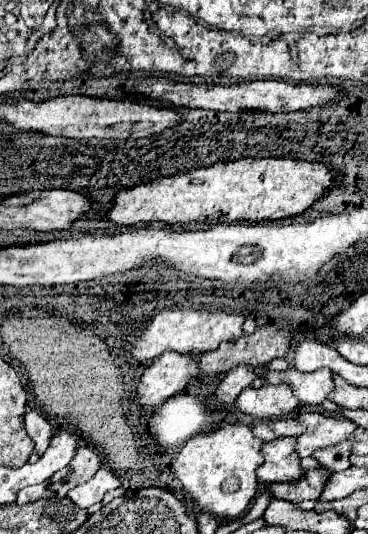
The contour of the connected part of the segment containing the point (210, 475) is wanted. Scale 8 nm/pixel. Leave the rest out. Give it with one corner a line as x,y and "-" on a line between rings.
225,425
211,435
191,437
175,459
177,479
203,511
219,517
239,517
259,487
255,469
263,463
261,445
247,425

